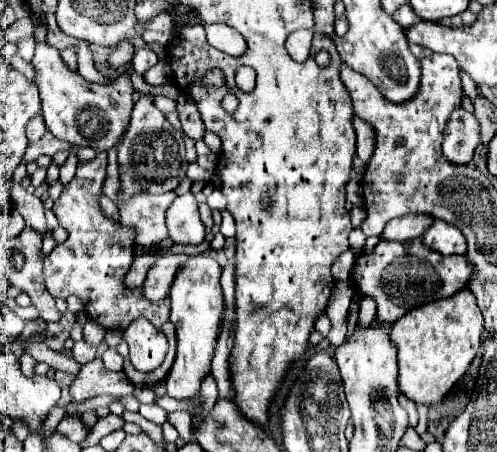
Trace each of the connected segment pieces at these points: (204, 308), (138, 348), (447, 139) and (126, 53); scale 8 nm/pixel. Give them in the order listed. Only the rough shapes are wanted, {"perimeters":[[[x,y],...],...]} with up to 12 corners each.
{"perimeters":[[[189,259],[171,287],[177,357],[167,397],[193,399],[223,323],[219,263]],[[143,317],[107,331],[113,349],[127,341],[133,367],[157,369],[167,337]],[[453,111],[443,131],[443,155],[455,165],[473,159],[479,123]],[[121,41],[107,57],[107,65],[119,71],[133,57],[131,41]]]}

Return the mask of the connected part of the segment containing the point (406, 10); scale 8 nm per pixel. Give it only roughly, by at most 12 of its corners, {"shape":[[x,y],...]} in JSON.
{"shape":[[403,5],[393,19],[409,29],[419,21],[411,5]]}

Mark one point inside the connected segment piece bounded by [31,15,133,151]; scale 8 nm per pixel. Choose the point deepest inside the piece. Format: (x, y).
(86, 114)

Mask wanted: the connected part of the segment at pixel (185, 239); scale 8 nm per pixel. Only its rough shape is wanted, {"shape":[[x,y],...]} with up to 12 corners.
{"shape":[[191,193],[167,209],[175,243],[201,243],[205,227]]}

